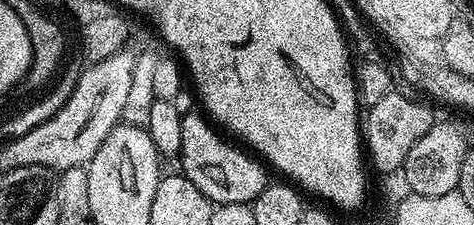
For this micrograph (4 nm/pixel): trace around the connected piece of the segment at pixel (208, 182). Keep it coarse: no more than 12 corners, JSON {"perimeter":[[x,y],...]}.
{"perimeter":[[204,113],[181,116],[180,173],[218,206],[251,204],[266,167]]}

